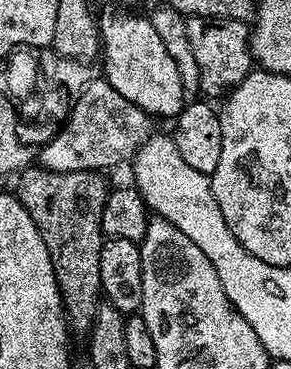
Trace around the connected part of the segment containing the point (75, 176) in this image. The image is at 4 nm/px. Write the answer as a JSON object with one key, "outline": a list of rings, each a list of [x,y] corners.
{"outline":[[[28,167],[18,174],[19,189],[17,196],[25,211],[29,211],[29,219],[37,227],[37,231],[47,244],[51,262],[55,265],[55,278],[59,284],[59,293],[63,296],[63,312],[68,326],[83,335],[90,334],[91,324],[101,304],[101,251],[104,236],[101,227],[101,211],[105,211],[105,199],[109,192],[109,184],[102,172],[69,171],[58,173],[42,167]]]}

